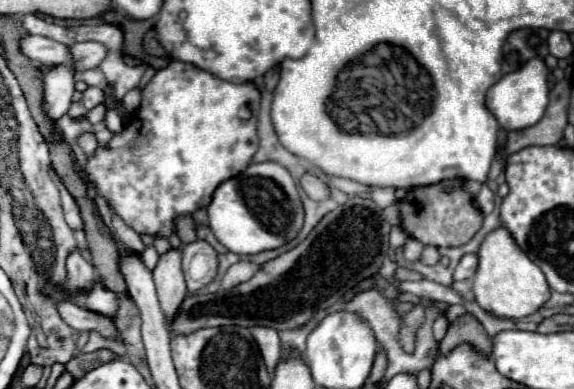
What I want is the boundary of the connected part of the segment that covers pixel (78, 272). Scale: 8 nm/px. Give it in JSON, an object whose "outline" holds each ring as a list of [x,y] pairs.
{"outline":[[[71,251],[67,257],[67,283],[71,289],[87,289],[95,281],[93,265],[81,257],[79,251]]]}

